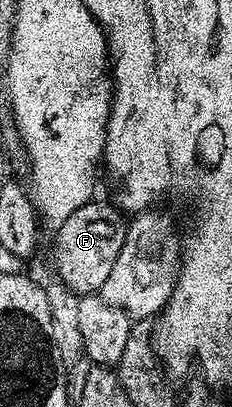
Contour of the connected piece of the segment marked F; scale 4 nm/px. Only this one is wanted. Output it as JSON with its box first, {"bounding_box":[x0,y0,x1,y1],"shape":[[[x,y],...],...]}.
{"bounding_box":[54,201,127,297],"shape":[[[92,201],[81,205],[54,232],[55,235],[55,271],[57,279],[79,297],[102,292],[109,272],[113,270],[113,261],[123,248],[123,239],[127,236],[124,220],[119,220],[121,211],[114,202],[98,203]]]}

